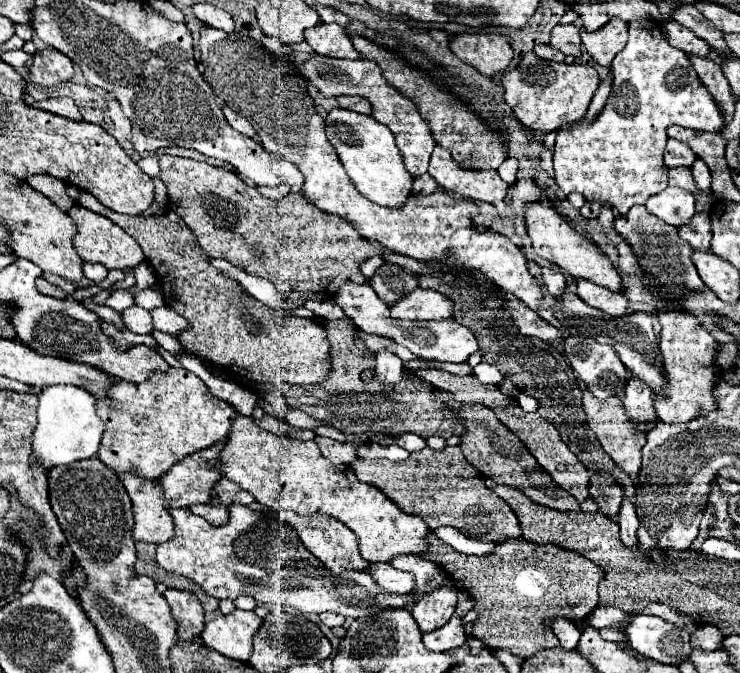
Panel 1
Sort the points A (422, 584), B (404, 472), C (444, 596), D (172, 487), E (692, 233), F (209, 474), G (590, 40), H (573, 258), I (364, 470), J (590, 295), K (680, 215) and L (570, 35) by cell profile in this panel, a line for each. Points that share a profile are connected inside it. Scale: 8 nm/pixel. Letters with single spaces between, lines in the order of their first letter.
A
B I
C
D F
E
G
H
J
K
L

